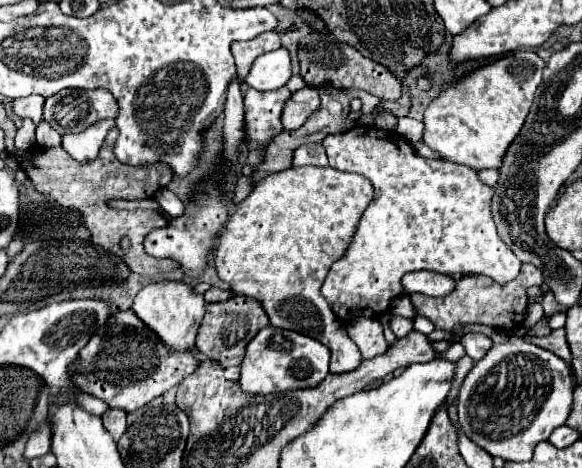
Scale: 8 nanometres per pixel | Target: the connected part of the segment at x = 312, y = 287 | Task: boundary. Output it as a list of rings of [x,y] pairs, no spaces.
[[[292,166],[284,172],[262,178],[252,188],[248,198],[234,208],[216,248],[216,270],[220,280],[228,282],[232,292],[262,302],[272,326],[296,330],[326,344],[326,348],[332,352],[330,372],[338,374],[358,368],[362,356],[358,346],[354,346],[346,334],[346,326],[340,322],[340,318],[334,318],[334,312],[330,310],[326,298],[320,294],[320,288],[332,262],[336,262],[346,252],[354,228],[372,196],[372,182],[360,174],[340,172],[332,166]]]

